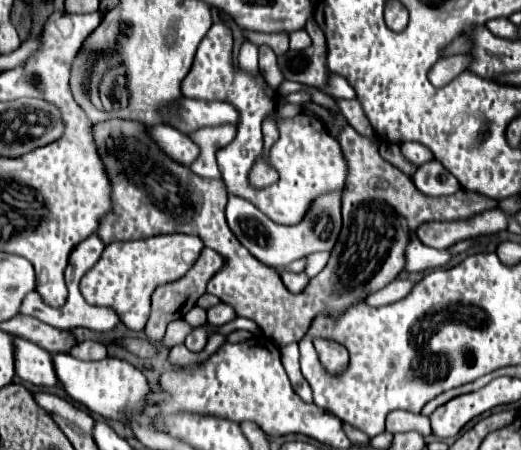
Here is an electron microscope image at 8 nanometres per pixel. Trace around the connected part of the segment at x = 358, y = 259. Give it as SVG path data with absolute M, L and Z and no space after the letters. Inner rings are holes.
M111 119L97 123L93 127L93 139L97 141L97 151L101 155L101 163L105 163L105 171L109 171L109 183L113 183L113 211L109 215L103 215L97 227L99 239L103 237L103 243L109 245L113 241L127 241L127 239L143 239L143 237L153 237L161 233L189 233L197 235L205 247L219 251L223 255L223 267L213 275L213 279L207 283L207 293L217 295L223 303L231 305L239 317L247 317L255 321L265 337L269 337L275 345L283 347L289 343L299 343L313 319L317 315L341 315L345 307L351 307L353 303L365 301L369 293L379 291L387 283L391 283L405 267L405 247L411 239L411 235L417 231L421 223L427 221L457 221L457 219L467 219L471 215L477 215L485 209L497 207L495 199L487 199L479 193L471 191L457 191L449 197L427 197L417 191L413 181L395 165L385 161L379 155L379 147L375 141L365 139L363 135L357 135L353 127L345 127L339 135L339 145L345 153L347 161L347 181L345 181L345 191L343 191L343 229L339 235L339 241L335 243L331 257L327 261L327 267L315 275L309 285L297 293L291 295L281 277L261 261L257 261L231 233L227 221L225 221L225 205L227 205L227 191L223 179L203 179L195 175L187 165L181 165L173 159L169 159L161 147L151 139L149 127L137 121L125 121L125 119Z

